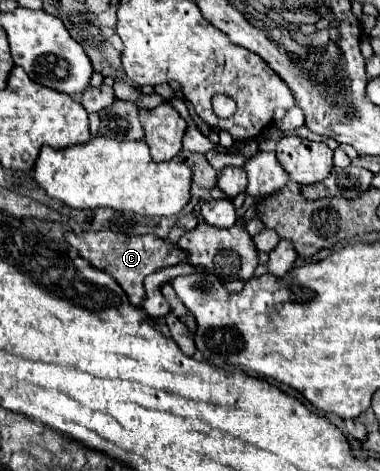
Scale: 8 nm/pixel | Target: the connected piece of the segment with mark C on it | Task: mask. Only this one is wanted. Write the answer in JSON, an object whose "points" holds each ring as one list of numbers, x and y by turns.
{"points":[[88,230,88,232,82,232,82,234,72,234,72,232,66,232,64,234,66,242,78,250,78,254,88,260,94,268,110,274,114,280,118,280,120,288,126,292,128,300,134,304,134,306,140,306,142,302,142,294,144,294,144,288,142,288,142,282,148,274,156,272,156,270,162,270,169,266,174,266,186,259,186,252,180,250,176,244,164,242,162,238,154,236,154,234,146,234,146,236,126,236,126,234,118,234,118,232,112,232,112,230,106,230,106,232,94,232,94,230]]}

